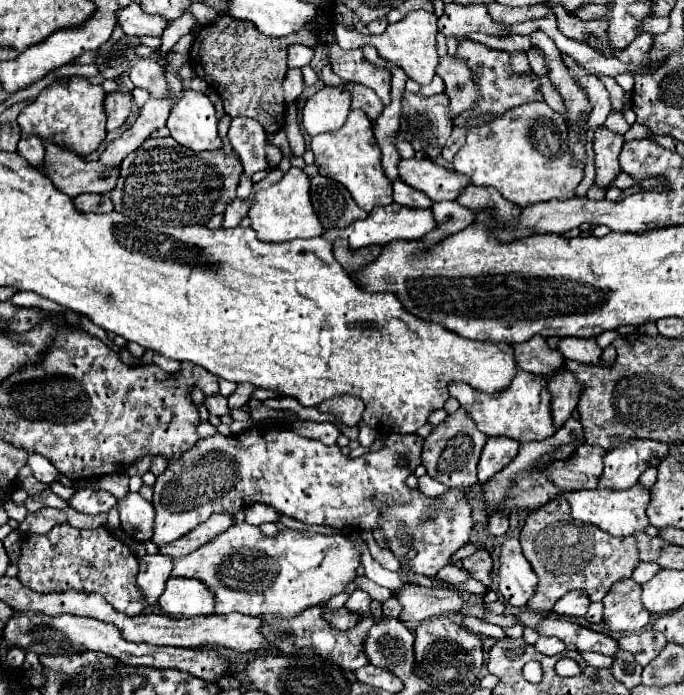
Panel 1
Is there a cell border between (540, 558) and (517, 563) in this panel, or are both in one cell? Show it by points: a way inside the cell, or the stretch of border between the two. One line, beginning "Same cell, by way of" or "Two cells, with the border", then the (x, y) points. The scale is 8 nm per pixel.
Two cells, with the border (518, 538), (523, 556), (527, 558), (533, 567), (534, 573), (538, 576), (538, 588), (533, 598), (528, 601), (528, 607)

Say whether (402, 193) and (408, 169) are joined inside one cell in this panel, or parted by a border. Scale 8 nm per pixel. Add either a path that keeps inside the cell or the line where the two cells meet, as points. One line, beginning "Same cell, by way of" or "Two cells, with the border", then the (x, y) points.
Two cells, with the border (399, 178), (401, 178), (403, 182), (406, 182), (410, 187), (415, 188), (415, 190), (421, 191), (423, 192), (423, 194), (426, 194), (434, 203)

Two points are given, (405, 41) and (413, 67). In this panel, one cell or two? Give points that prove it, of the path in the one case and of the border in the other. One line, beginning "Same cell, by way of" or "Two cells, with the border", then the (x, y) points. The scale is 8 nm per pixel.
Same cell, by way of (404, 54)

